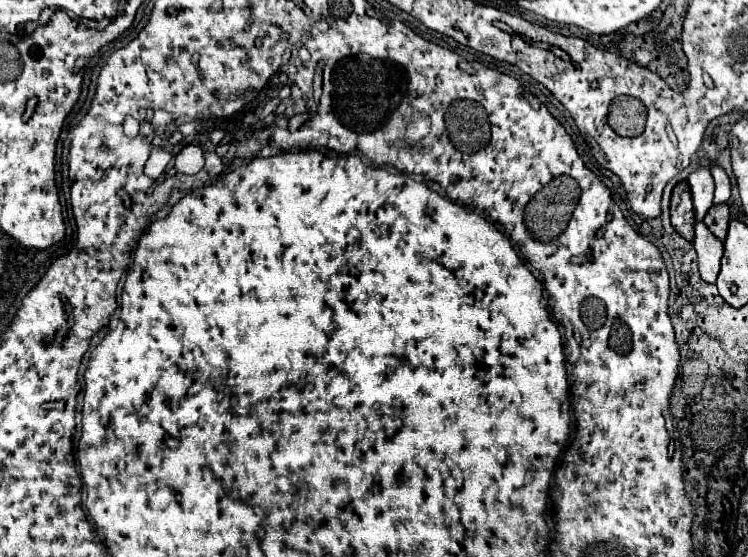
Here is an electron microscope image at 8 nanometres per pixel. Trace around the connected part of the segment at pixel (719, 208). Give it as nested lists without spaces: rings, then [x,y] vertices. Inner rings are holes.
[[[714,205],[706,219],[704,219],[706,227],[716,235],[716,239],[724,241],[726,239],[726,231],[728,231],[728,223],[730,223],[730,211],[728,205]]]

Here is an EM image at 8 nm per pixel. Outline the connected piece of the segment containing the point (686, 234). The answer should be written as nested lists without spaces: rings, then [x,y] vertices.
[[[686,181],[678,183],[672,193],[672,203],[670,203],[670,213],[672,213],[672,225],[674,229],[688,241],[694,239],[694,205],[692,205],[692,195],[690,187]]]

